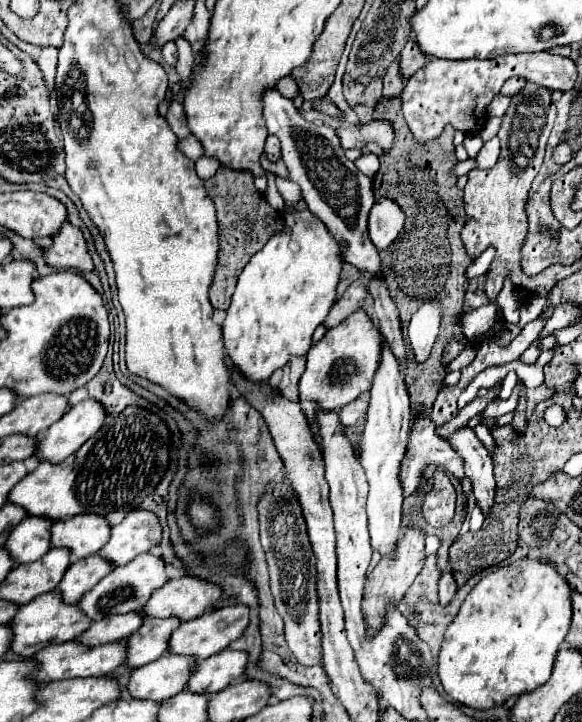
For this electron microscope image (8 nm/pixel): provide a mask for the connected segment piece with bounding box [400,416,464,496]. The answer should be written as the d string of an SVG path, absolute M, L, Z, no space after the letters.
M418 416L412 424L410 442L408 442L402 466L400 466L400 486L402 486L404 496L410 496L416 490L416 484L420 482L420 476L428 466L436 466L444 472L450 472L458 482L464 480L464 462L462 462L462 458L456 454L456 450L450 446L450 442L440 438L434 430L436 430L436 426L432 424L432 420L428 416Z

